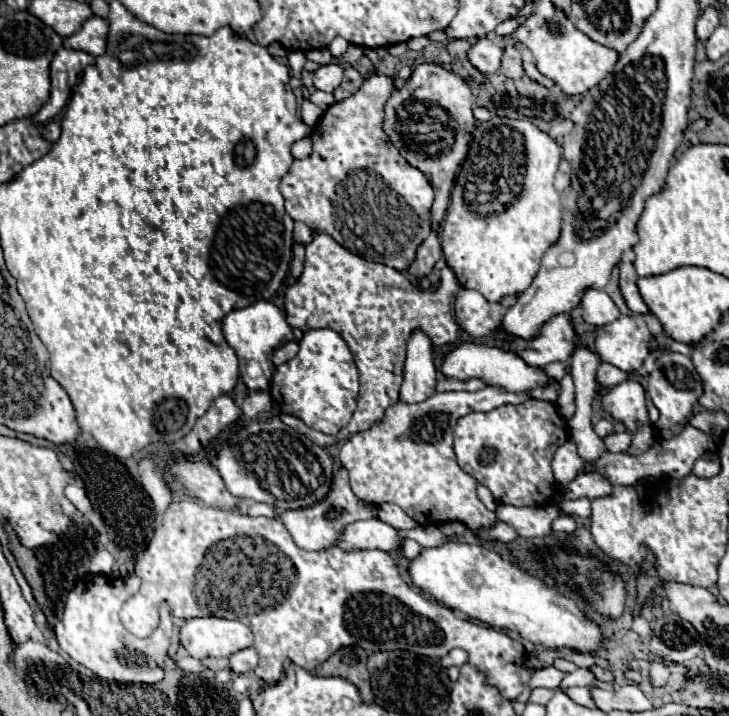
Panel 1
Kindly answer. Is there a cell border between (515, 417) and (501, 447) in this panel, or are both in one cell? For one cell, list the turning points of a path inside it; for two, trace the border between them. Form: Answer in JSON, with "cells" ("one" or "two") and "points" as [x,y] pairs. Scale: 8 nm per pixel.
{"cells":"one","points":[[506,431]]}

